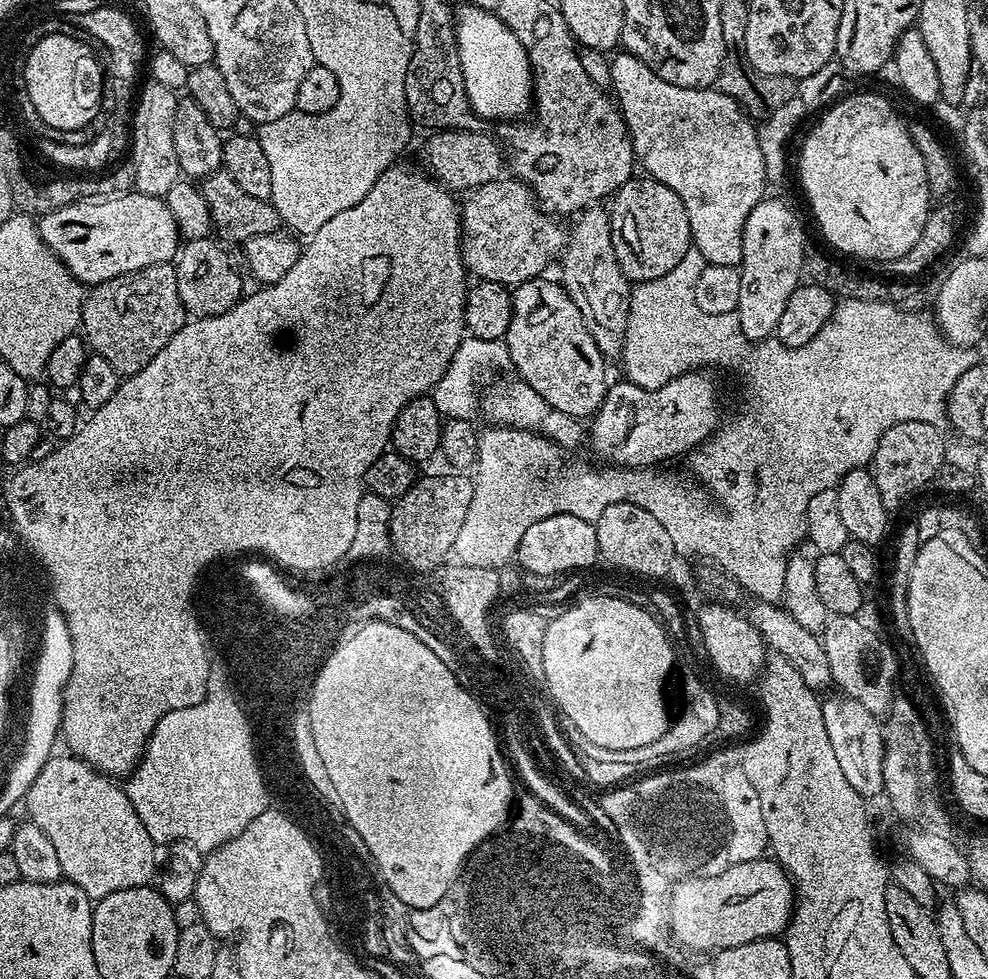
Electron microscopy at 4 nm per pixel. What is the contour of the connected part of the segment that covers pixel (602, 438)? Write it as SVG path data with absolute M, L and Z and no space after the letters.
M697 370L695 372L687 372L682 374L678 378L674 378L670 382L666 382L666 386L662 386L658 390L646 390L642 386L637 384L629 384L627 382L621 382L621 384L613 383L609 387L608 392L604 395L604 401L602 406L596 411L596 415L591 417L590 420L590 444L592 440L592 448L601 456L601 461L615 462L620 466L627 466L628 468L652 468L653 466L660 466L663 460L672 460L675 456L691 453L693 448L700 447L722 423L722 415L720 416L720 400L716 397L716 384L708 376L709 373L704 370Z

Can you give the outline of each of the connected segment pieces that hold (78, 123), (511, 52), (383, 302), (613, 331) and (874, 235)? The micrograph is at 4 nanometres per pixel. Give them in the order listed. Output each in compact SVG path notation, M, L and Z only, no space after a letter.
M53 34L41 38L23 57L23 79L28 88L32 88L32 101L40 108L40 117L48 120L48 126L58 130L78 130L93 123L100 112L100 95L106 92L106 76L102 64L92 57L89 45L74 38Z
M475 3L454 12L456 53L463 74L464 93L479 119L506 120L522 115L532 106L532 68L528 51L517 35L492 12Z
M399 166L387 168L370 190L370 194L366 194L366 198L362 198L362 202L358 206L354 206L350 210L342 210L342 214L334 214L334 218L330 218L330 222L326 222L326 226L322 226L322 230L318 230L313 236L307 237L298 262L294 262L294 266L290 266L290 271L282 278L278 278L278 282L263 285L260 292L241 298L234 307L226 310L226 314L189 319L178 330L178 334L174 334L174 338L170 338L170 342L166 342L166 346L162 346L162 350L158 350L158 354L154 354L154 358L150 358L150 362L146 366L142 366L142 370L138 370L133 376L127 377L126 382L120 383L114 398L110 398L110 402L106 402L101 408L95 409L89 415L92 417L88 421L85 419L66 442L57 443L58 446L53 452L41 455L36 465L33 468L28 468L28 472L23 472L20 469L20 476L16 476L16 480L12 480L11 484L16 484L16 489L9 489L8 504L10 510L16 512L16 524L20 527L20 532L24 532L24 541L32 544L33 550L40 552L40 560L44 560L44 564L48 564L49 582L56 583L56 596L60 599L60 604L64 604L64 612L68 615L68 624L72 624L74 670L72 671L72 684L68 684L66 689L66 702L62 705L59 731L62 733L63 743L64 740L68 743L67 751L78 759L84 760L89 767L107 777L127 777L132 769L139 764L140 757L144 755L144 747L148 745L149 738L152 737L158 726L156 716L160 716L160 712L164 712L164 708L180 708L180 704L192 704L192 700L200 700L200 692L204 692L204 676L208 676L208 664L204 664L204 648L200 648L200 636L196 632L196 624L192 624L192 616L188 608L188 591L197 587L196 575L211 560L218 558L220 560L233 554L239 554L242 550L257 549L267 552L288 552L288 558L292 558L294 566L304 566L306 562L324 566L326 558L336 558L336 554L340 552L342 538L346 534L344 532L346 520L350 518L346 512L346 504L348 504L350 494L358 494L358 486L352 482L352 474L371 473L373 471L381 454L389 451L392 430L396 426L396 419L400 411L414 398L431 393L432 387L438 382L438 378L442 378L442 374L446 374L458 346L466 335L464 307L466 306L470 284L469 281L464 281L466 269L464 260L460 257L460 245L462 243L460 208L458 207L458 200L456 204L456 200L452 196L455 195L443 184L424 174L416 176L416 172L412 168L399 168Z
M600 204L589 205L577 215L577 222L570 228L565 249L560 258L562 266L562 277L560 283L563 285L574 304L581 311L586 328L590 330L595 345L603 355L612 360L616 359L624 351L625 332L628 329L629 298L631 296L632 284L622 274L618 265L618 258L614 252L611 215L609 211Z
M868 92L865 96L848 96L845 100L840 100L812 129L808 132L808 137L804 140L804 145L800 148L800 184L804 187L804 192L808 195L808 204L812 207L812 216L816 219L816 224L820 227L820 232L837 248L840 252L845 252L848 256L857 256L860 260L877 260L883 262L902 258L902 254L910 251L910 246L918 242L922 234L922 226L926 226L926 218L930 211L930 193L928 191L928 179L926 178L926 166L922 162L922 154L918 146L914 146L912 133L909 125L904 125L904 120L892 109L892 104L884 96L875 96Z

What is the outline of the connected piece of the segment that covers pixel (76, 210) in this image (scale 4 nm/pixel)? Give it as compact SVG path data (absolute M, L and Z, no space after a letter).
M124 197L115 201L106 198L76 200L39 217L38 227L40 237L44 239L48 249L68 267L73 278L85 286L101 284L110 278L130 274L146 266L167 264L175 257L182 240L180 231L176 229L174 214L170 214L167 204L163 200L156 203L144 197Z

